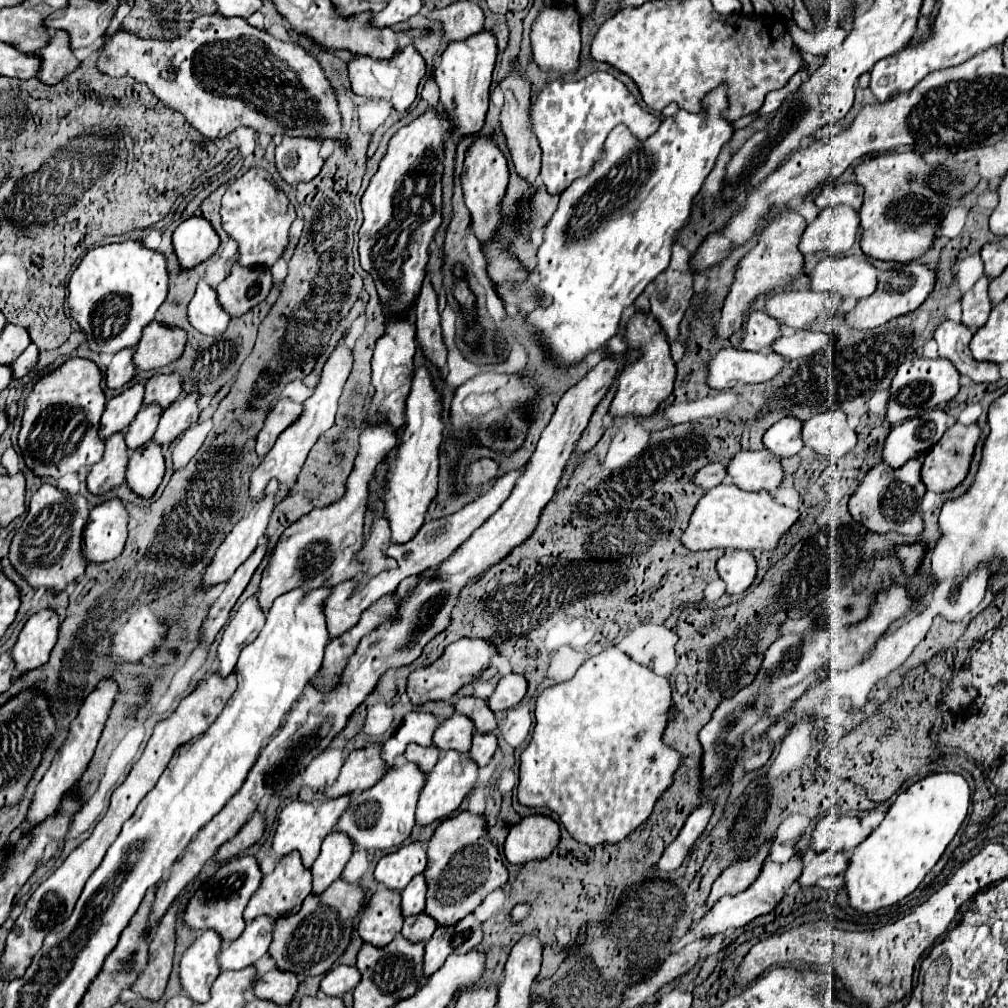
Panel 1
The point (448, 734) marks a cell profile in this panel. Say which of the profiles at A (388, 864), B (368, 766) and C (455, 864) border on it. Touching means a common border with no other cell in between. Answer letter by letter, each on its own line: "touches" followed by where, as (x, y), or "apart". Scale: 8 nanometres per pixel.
A: apart
B: apart
C: apart

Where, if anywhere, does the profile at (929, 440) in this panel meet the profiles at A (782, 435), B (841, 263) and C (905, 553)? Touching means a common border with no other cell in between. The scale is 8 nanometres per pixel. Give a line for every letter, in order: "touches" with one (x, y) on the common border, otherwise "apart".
A: apart
B: apart
C: apart

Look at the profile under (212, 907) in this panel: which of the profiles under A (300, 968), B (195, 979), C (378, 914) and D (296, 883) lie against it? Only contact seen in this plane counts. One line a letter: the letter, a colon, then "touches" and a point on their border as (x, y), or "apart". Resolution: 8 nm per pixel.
A: apart
B: touches (213, 931)
C: apart
D: touches (249, 899)

